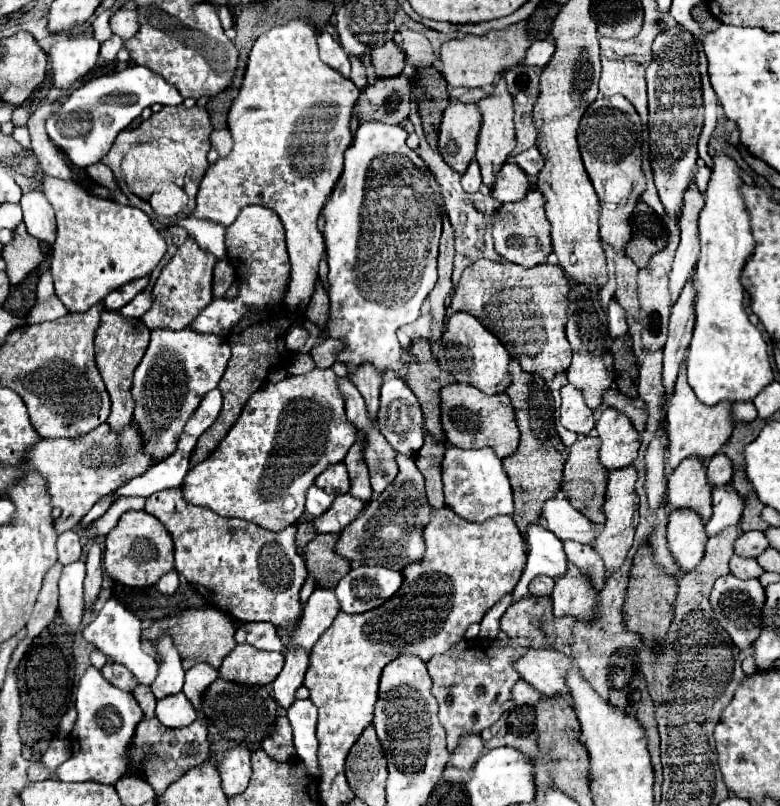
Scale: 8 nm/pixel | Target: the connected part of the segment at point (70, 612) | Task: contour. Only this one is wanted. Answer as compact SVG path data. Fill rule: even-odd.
M84 560L72 562L64 566L60 576L60 616L64 620L64 626L68 628L68 634L74 636L78 628L84 622L86 614L86 602L84 602Z

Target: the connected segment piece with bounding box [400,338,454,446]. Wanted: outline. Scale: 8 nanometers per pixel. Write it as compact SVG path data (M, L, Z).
M414 338L410 348L410 362L404 364L400 370L400 378L410 384L410 390L414 396L418 396L424 420L426 420L426 430L436 438L444 440L448 446L442 426L440 426L440 388L454 382L454 378L440 370L438 362L434 362L434 352L430 350L430 344L424 338Z

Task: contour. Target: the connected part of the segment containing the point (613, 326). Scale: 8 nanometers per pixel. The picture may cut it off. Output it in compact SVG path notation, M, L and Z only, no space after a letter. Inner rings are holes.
M610 302L610 308L608 308L608 332L610 332L612 338L624 336L628 332L624 310L622 310L622 306L618 302Z

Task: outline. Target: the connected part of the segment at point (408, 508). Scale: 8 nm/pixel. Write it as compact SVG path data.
M398 454L396 462L400 466L396 480L380 496L374 496L372 502L356 516L356 520L338 534L334 550L354 566L380 564L400 572L406 564L420 560L424 554L422 528L430 518L430 504L424 492L424 476L416 468L414 458Z

